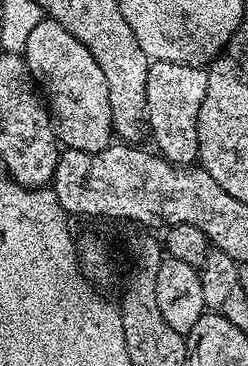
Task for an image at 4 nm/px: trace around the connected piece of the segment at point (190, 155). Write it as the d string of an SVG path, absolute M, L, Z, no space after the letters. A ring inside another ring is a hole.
M151 62L149 76L145 80L145 126L149 131L149 138L155 141L154 149L176 168L187 168L198 159L199 141L197 140L197 112L201 110L201 100L205 100L207 87L207 71L198 66L173 64L172 62Z

